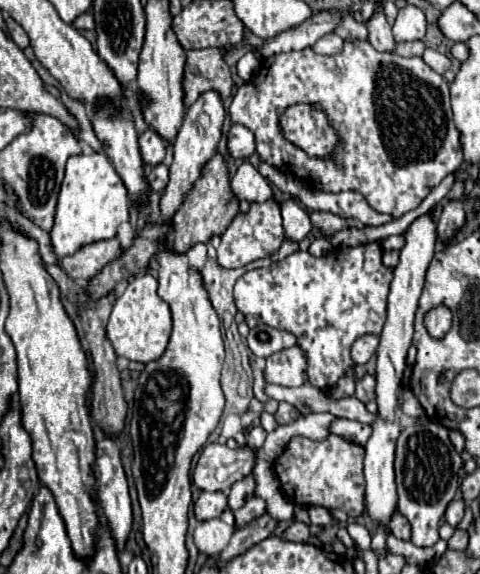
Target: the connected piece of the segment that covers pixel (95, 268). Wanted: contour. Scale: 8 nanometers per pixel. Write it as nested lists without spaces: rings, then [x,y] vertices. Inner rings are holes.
[[[118,237],[88,243],[88,245],[80,247],[76,253],[64,257],[62,269],[72,279],[90,279],[90,277],[98,275],[110,261],[114,261],[118,257],[118,253],[120,253]]]

